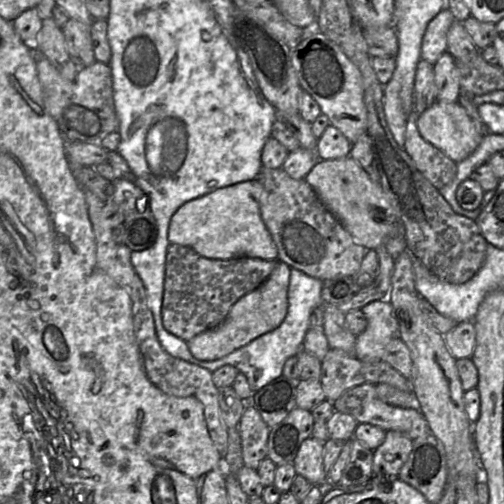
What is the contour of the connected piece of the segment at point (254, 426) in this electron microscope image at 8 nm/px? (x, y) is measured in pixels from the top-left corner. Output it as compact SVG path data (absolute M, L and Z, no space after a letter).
M249 406L243 412L238 429L241 437L243 463L245 466L257 470L261 461L267 457L270 428L262 419L258 410L254 406Z

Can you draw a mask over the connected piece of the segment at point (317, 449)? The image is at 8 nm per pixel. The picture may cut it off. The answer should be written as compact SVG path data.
M311 436L302 443L293 465L296 473L305 477L313 485L334 486L329 485L328 473L324 469L323 461L324 442Z

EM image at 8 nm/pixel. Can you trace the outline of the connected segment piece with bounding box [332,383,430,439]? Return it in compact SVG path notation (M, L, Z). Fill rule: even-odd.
M364 383L348 389L332 404L335 411L352 415L358 423L373 424L385 431L397 431L410 439L416 439L430 433L428 423L417 407L398 407L382 401L377 395L376 385L372 383Z

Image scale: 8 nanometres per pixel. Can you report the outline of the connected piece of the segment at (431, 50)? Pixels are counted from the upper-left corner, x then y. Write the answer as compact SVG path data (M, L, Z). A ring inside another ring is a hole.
M443 8L428 24L421 45L421 59L434 65L447 51L449 28L456 21L448 8Z

